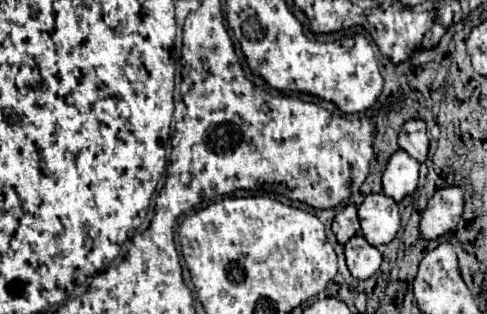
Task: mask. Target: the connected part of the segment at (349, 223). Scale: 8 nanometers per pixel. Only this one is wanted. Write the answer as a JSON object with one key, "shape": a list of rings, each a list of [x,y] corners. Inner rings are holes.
{"shape":[[[344,206],[334,222],[332,222],[332,232],[338,240],[338,244],[346,244],[352,236],[356,236],[360,232],[360,222],[358,222],[358,214],[356,214],[356,206]]]}

